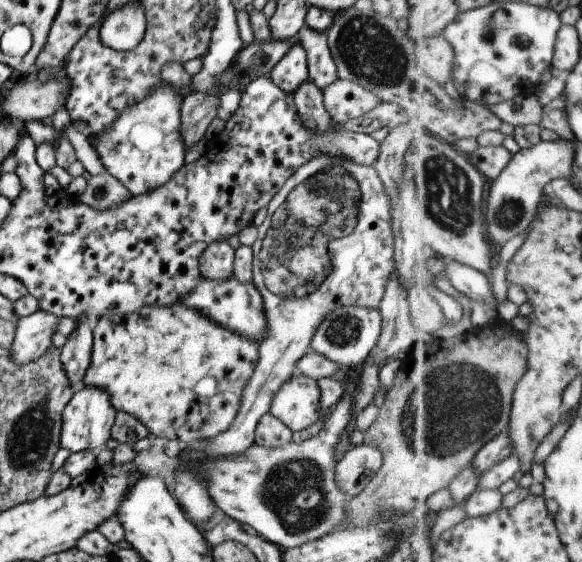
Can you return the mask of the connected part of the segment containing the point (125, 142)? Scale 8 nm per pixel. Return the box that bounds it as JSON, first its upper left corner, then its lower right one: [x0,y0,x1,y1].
[90,81,187,196]

